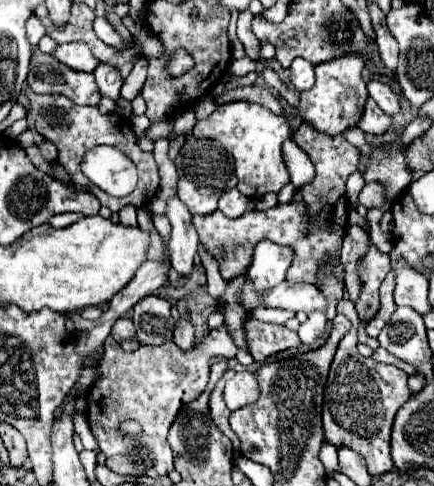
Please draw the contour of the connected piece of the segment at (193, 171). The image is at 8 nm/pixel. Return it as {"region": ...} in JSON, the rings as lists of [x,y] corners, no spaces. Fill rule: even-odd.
{"region":[[[195,136],[187,138],[175,158],[175,164],[179,172],[179,200],[183,200],[183,204],[189,208],[191,214],[203,216],[215,212],[219,196],[237,186],[233,156],[215,140]]]}

